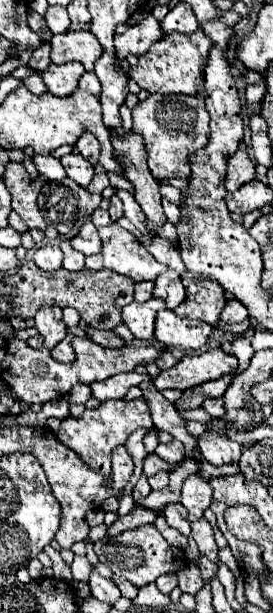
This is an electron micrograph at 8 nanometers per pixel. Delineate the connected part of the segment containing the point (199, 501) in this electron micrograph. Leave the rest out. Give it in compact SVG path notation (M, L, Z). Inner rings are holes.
M189 475L185 479L183 491L181 491L181 503L189 511L189 521L197 521L203 517L203 511L211 505L211 495L213 495L213 489L209 487L207 481L203 481L203 477Z

